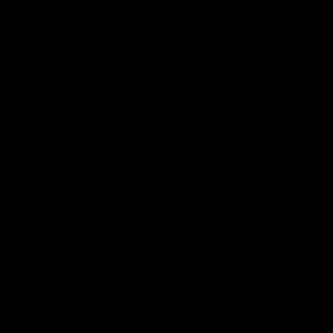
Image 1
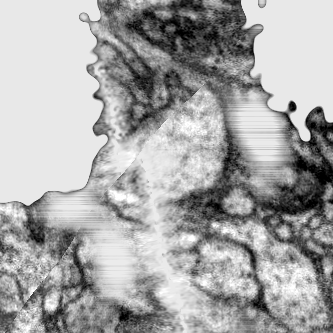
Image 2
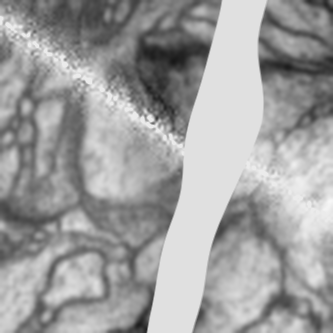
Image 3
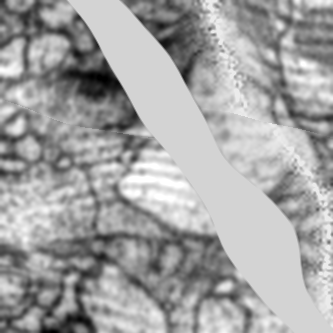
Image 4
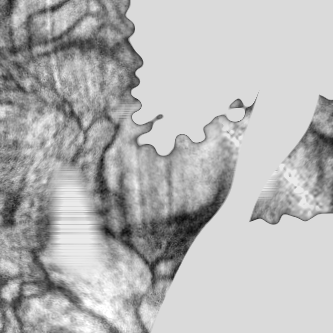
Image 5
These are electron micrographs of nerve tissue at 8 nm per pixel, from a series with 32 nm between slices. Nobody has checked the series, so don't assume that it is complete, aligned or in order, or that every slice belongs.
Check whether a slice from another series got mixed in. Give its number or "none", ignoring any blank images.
none

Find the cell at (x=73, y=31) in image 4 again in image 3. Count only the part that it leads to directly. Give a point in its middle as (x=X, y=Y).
(x=202, y=11)

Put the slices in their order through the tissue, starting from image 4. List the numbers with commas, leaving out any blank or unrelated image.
4, 3, 5, 2

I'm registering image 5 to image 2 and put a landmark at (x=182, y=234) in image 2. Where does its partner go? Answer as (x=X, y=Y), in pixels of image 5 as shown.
(x=164, y=261)

